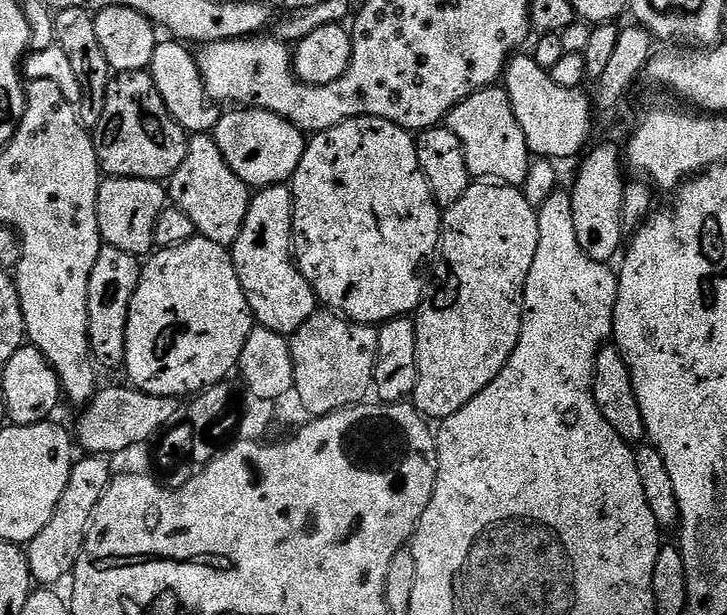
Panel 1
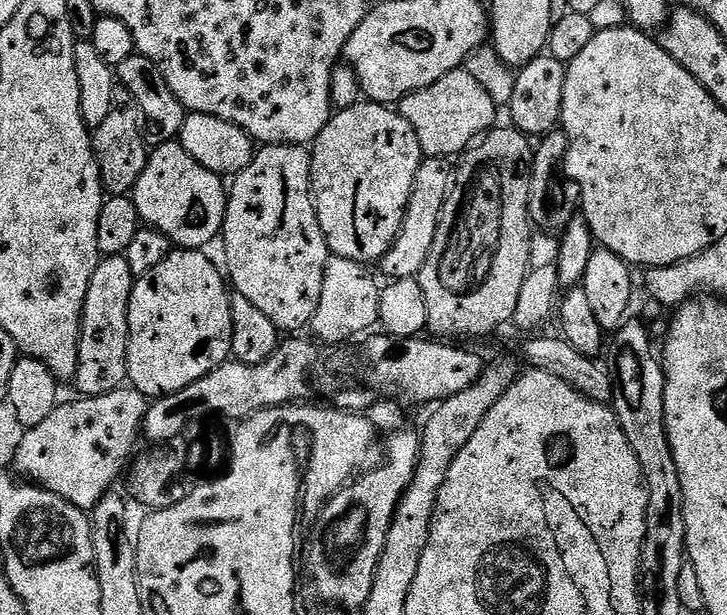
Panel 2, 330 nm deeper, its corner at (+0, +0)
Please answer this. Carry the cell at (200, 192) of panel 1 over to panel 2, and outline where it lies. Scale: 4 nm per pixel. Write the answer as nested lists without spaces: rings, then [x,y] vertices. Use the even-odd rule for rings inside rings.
[[[179,142],[158,144],[151,149],[146,170],[138,178],[131,193],[141,221],[149,228],[157,228],[177,249],[207,249],[212,239],[221,235],[228,205],[225,181],[218,174],[206,170]]]

